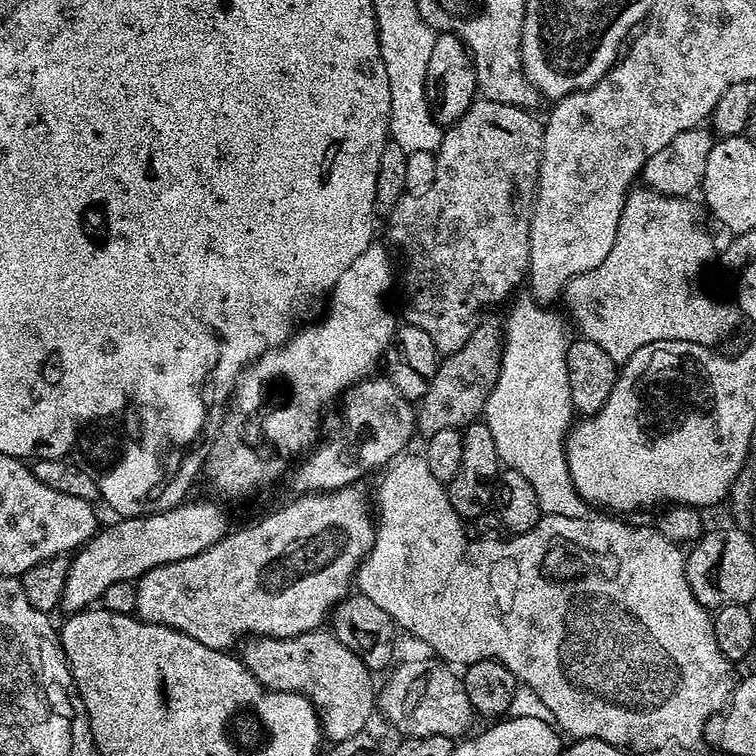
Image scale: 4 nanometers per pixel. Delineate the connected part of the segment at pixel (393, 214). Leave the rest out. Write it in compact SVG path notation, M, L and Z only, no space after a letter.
M477 98L466 110L466 114L458 123L444 128L444 137L440 143L439 152L435 153L436 169L434 170L434 182L430 190L421 196L409 196L405 194L392 211L387 213L388 240L387 243L400 251L404 259L404 317L407 323L418 326L418 330L426 330L430 334L430 342L434 342L437 353L447 354L457 352L474 334L474 330L480 324L484 312L491 304L500 304L519 284L525 283L530 262L530 222L532 221L532 206L536 203L536 183L540 177L540 159L542 158L542 146L544 145L545 121L540 120L527 108L510 106L506 102L494 102Z

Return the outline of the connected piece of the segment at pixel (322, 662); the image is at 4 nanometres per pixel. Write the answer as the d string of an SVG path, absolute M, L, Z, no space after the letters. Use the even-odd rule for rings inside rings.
M317 630L274 638L261 636L243 641L238 652L239 659L271 692L296 692L311 700L320 714L320 727L329 741L345 740L369 727L368 719L378 704L378 692L372 688L373 673L354 654L346 650L331 631Z

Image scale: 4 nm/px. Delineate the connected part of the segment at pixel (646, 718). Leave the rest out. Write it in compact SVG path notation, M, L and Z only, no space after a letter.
M401 454L387 465L384 481L380 484L380 489L377 490L376 496L374 492L374 523L376 525L376 537L372 543L372 549L368 552L368 556L360 563L359 570L356 571L355 587L358 589L359 595L370 598L370 602L374 602L382 610L386 610L386 614L390 614L393 624L397 629L409 632L412 636L417 636L422 643L428 648L433 648L435 655L441 661L447 662L449 665L467 666L478 662L479 660L497 660L502 662L502 666L506 666L506 670L510 670L510 674L516 676L517 681L521 685L530 687L538 694L541 705L544 706L547 715L554 721L555 727L561 733L569 732L572 738L576 740L601 740L607 744L613 744L615 748L627 748L629 753L636 752L668 752L671 748L692 748L699 740L705 739L705 728L708 725L708 720L716 713L723 713L726 705L729 702L729 697L732 695L734 687L734 679L732 680L733 661L726 658L726 654L722 654L722 650L718 650L718 642L714 639L714 626L712 625L713 613L701 606L698 598L694 598L694 594L690 590L690 582L686 578L686 552L679 543L666 539L662 533L658 532L655 527L643 528L640 524L627 524L627 519L613 518L608 514L596 514L600 516L583 515L578 518L562 518L561 516L545 516L541 515L538 526L534 526L532 532L522 532L519 534L509 535L507 538L498 540L476 540L470 541L463 534L463 523L459 516L456 515L454 506L450 506L450 498L448 497L447 487L438 482L438 478L434 478L434 474L430 470L430 466L426 466L426 458L422 454L416 456L408 456L409 454Z

